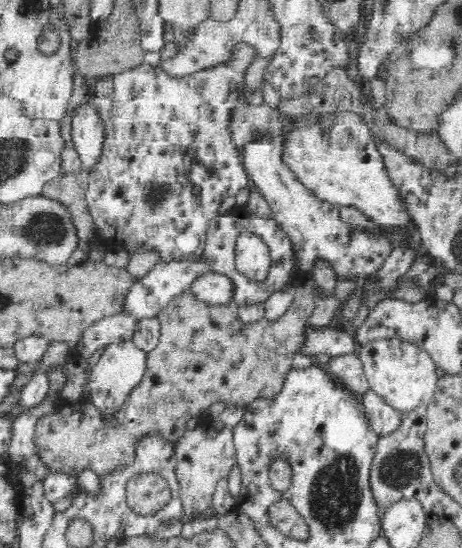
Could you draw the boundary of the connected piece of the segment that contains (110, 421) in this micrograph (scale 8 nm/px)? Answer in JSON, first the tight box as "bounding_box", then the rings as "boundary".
{"bounding_box":[87,341,148,428],"boundary":[[[132,341],[113,343],[106,347],[102,357],[91,369],[88,376],[87,394],[89,402],[99,411],[106,428],[116,428],[118,414],[125,407],[131,391],[141,384],[147,374],[146,358],[148,353],[137,347]]]}

